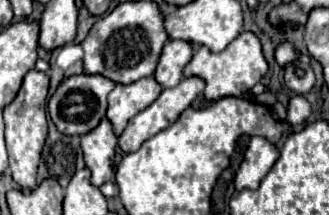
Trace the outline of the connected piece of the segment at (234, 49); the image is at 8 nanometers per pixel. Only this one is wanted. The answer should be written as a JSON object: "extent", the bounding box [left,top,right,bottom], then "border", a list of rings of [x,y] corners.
{"extent":[184,31,268,101],"border":[[[244,31],[240,33],[224,51],[210,51],[208,47],[200,47],[192,61],[184,67],[184,75],[196,75],[202,77],[206,81],[206,89],[204,89],[204,97],[210,101],[234,95],[234,97],[242,97],[246,95],[268,71],[268,63],[262,55],[262,45],[260,39],[252,33],[252,31]]]}

